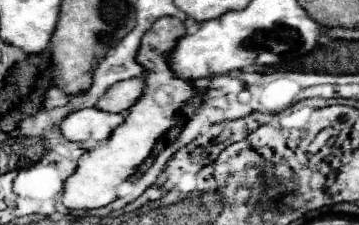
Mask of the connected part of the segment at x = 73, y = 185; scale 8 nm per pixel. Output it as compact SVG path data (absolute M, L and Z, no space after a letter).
M160 17L154 21L154 25L142 35L140 49L134 57L138 65L144 67L144 91L138 97L138 101L122 113L122 123L112 129L108 139L104 139L100 145L86 149L78 161L76 169L70 177L64 181L64 205L68 209L96 209L112 203L116 199L116 187L126 181L136 167L150 155L154 143L174 127L176 119L180 117L180 107L196 95L196 89L190 81L176 79L168 65L166 65L166 53L174 47L174 41L186 33L186 27L176 17Z

